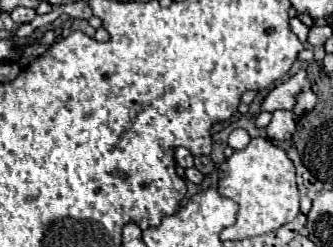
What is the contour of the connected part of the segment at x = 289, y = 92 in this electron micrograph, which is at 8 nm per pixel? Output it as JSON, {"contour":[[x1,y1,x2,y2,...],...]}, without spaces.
{"contour":[[299,70,295,76,291,76,287,82,275,86,269,96,261,104,261,112,275,112,275,110,293,110,295,98,299,92,309,90,309,78,305,70]]}

